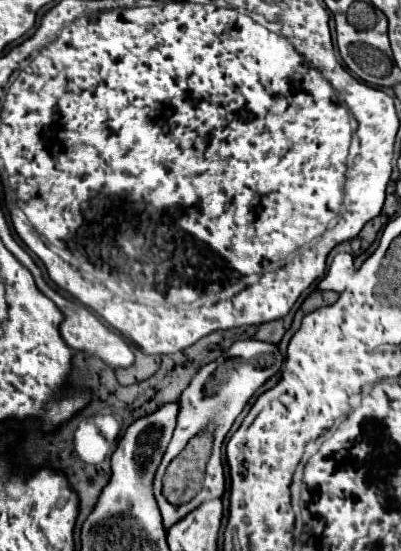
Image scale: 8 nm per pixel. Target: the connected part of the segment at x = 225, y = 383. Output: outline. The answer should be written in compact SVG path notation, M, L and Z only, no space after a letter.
M246 339L246 341L234 341L232 347L224 355L220 355L210 365L204 365L194 375L188 389L180 397L178 425L176 425L174 437L164 453L164 459L156 471L156 477L154 477L156 497L160 497L160 481L162 481L166 465L172 461L172 457L176 457L182 451L182 445L186 445L186 441L190 441L190 437L194 437L194 433L198 433L198 429L202 429L202 425L206 425L206 421L210 421L210 417L214 417L214 413L218 413L218 421L222 421L222 425L218 425L218 437L214 437L214 453L210 457L210 465L206 467L206 485L222 487L222 473L224 473L224 469L222 469L222 443L224 443L230 427L234 425L236 417L242 413L242 409L250 401L250 397L272 375L278 373L278 369L282 367L282 361L284 361L284 357L278 351L278 345L266 343L266 341L256 341L256 339Z

